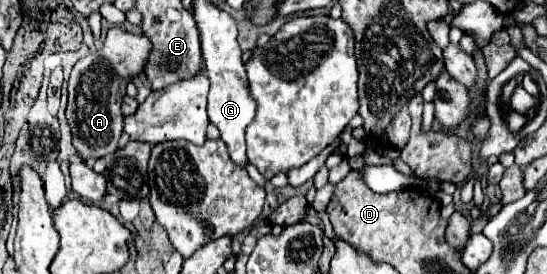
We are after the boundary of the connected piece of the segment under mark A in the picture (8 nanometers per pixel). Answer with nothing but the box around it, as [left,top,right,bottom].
[66,26,150,160]

